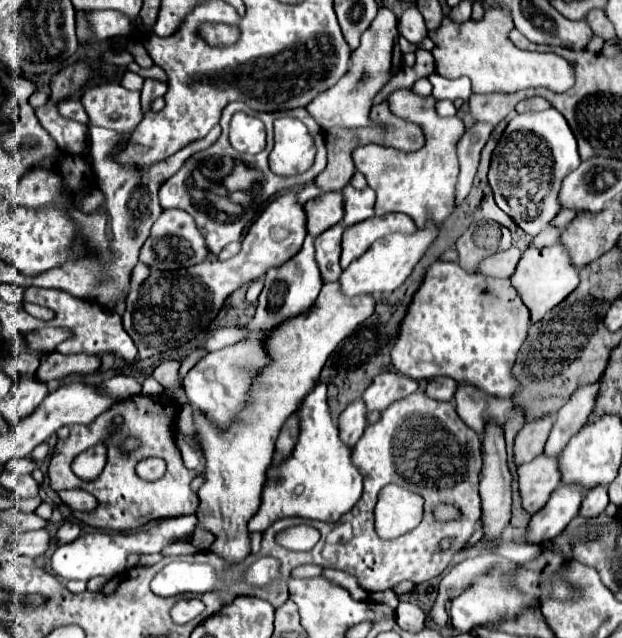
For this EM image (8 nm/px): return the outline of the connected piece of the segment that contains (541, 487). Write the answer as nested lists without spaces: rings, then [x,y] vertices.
[[[539,455],[531,463],[519,467],[517,475],[523,511],[527,511],[529,515],[537,513],[561,483],[557,457]]]

